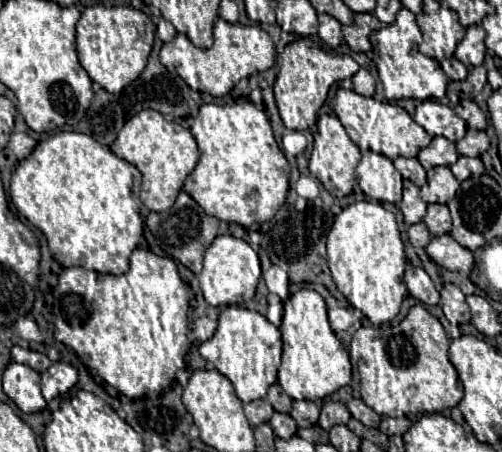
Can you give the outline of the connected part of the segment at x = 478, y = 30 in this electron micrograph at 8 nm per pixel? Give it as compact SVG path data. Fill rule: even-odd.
M480 25L468 27L464 39L458 43L454 57L462 61L466 67L480 67L484 63L484 53L486 53L484 37L486 37L486 31Z

